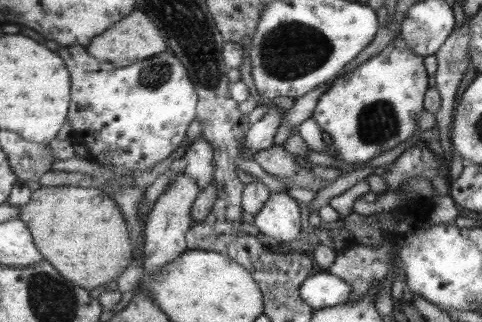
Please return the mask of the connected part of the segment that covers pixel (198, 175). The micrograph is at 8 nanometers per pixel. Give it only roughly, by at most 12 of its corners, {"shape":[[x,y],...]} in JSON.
{"shape":[[202,135],[183,155],[182,173],[201,191],[213,182],[214,146]]}

